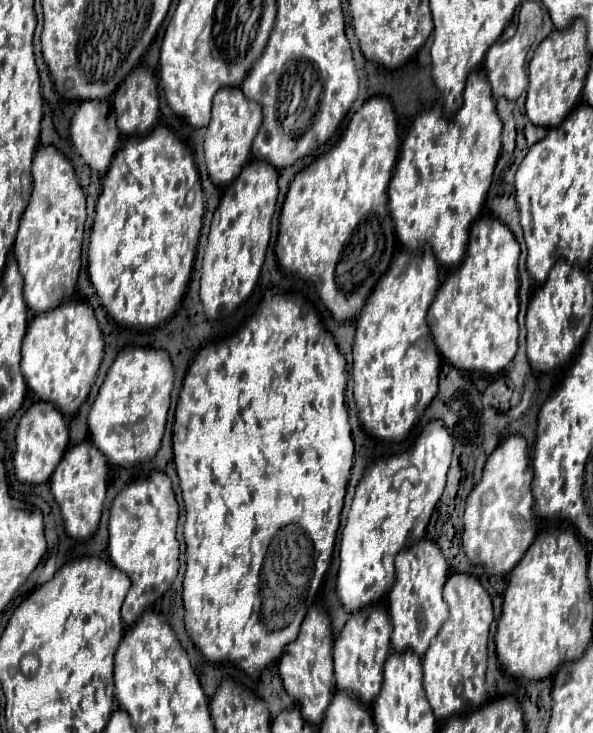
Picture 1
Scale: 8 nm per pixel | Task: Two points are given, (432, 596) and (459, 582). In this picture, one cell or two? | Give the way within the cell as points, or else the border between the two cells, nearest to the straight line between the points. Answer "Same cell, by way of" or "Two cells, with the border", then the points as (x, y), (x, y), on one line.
Two cells, with the border (422, 657), (426, 654), (430, 643), (449, 617), (449, 605), (444, 599), (443, 590), (450, 573)

